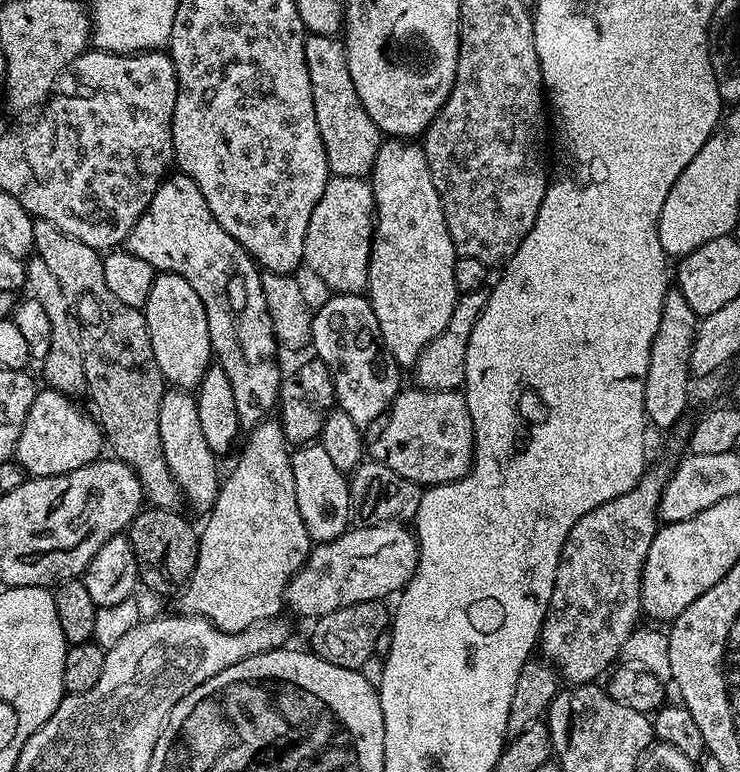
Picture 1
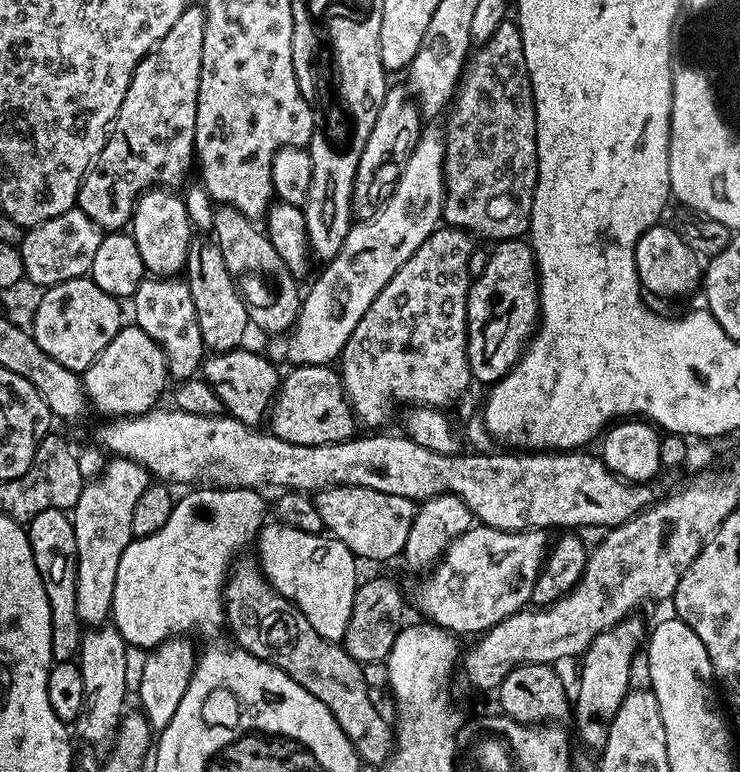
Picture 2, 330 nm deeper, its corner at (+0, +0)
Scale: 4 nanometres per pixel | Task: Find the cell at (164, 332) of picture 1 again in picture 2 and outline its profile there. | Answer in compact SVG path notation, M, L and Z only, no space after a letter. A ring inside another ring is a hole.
M159 186L149 188L136 199L136 208L132 211L130 235L134 242L138 242L138 254L142 254L145 273L153 276L180 276L188 266L194 226L186 214L183 199L176 195L175 191Z

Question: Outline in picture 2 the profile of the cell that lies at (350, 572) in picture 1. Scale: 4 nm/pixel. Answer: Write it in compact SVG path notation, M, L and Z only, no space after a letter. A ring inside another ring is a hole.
M477 523L464 531L458 538L450 542L443 556L436 561L428 576L420 584L416 592L416 604L425 612L429 621L435 622L441 628L448 629L453 634L460 632L476 632L483 634L498 622L510 618L510 614L521 611L532 600L534 582L548 555L550 536L544 530L529 530L526 532L507 532Z

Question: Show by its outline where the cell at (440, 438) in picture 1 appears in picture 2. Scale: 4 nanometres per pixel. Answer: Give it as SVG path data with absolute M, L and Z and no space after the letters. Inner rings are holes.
M302 364L288 371L292 372L283 373L270 409L271 435L298 446L320 446L353 439L358 421L344 393L339 371L326 364Z

